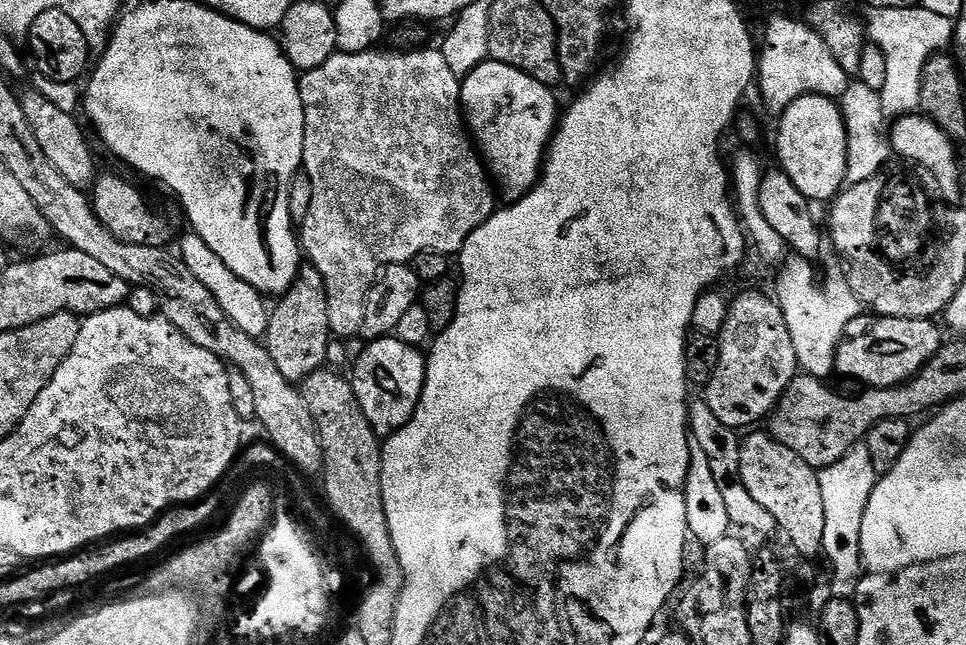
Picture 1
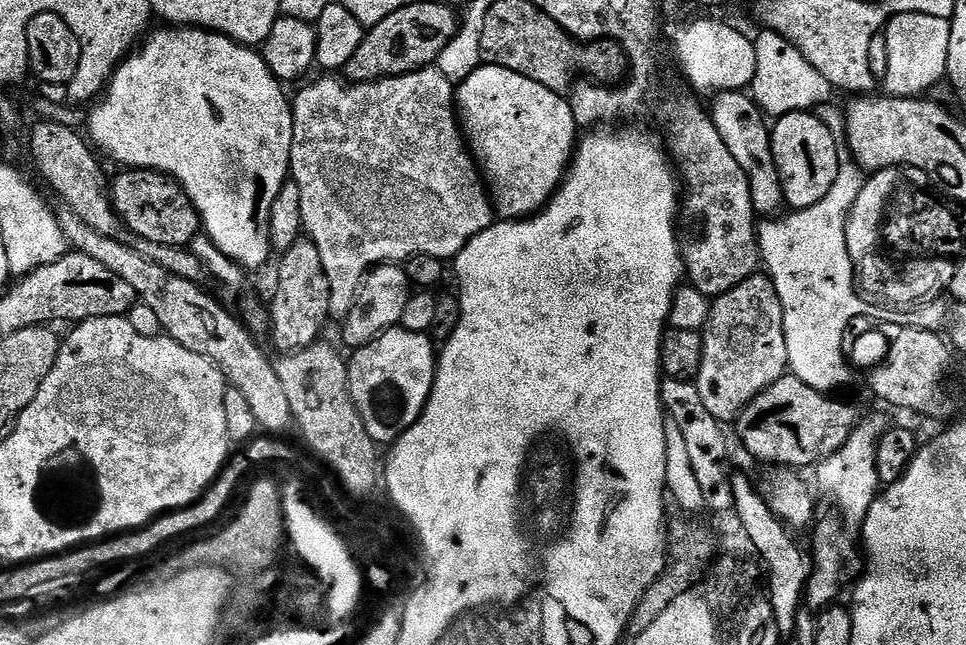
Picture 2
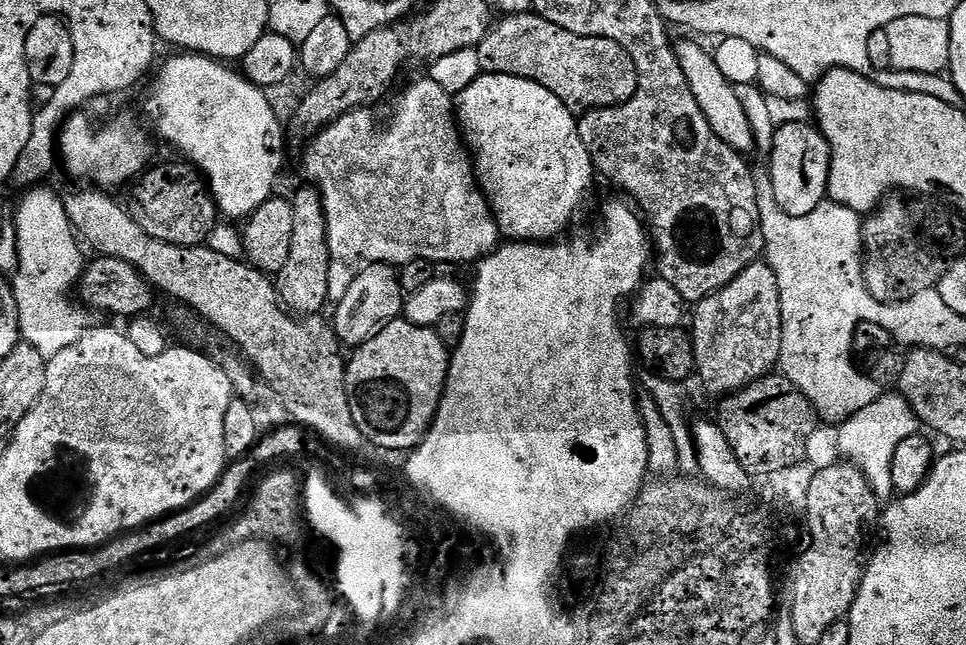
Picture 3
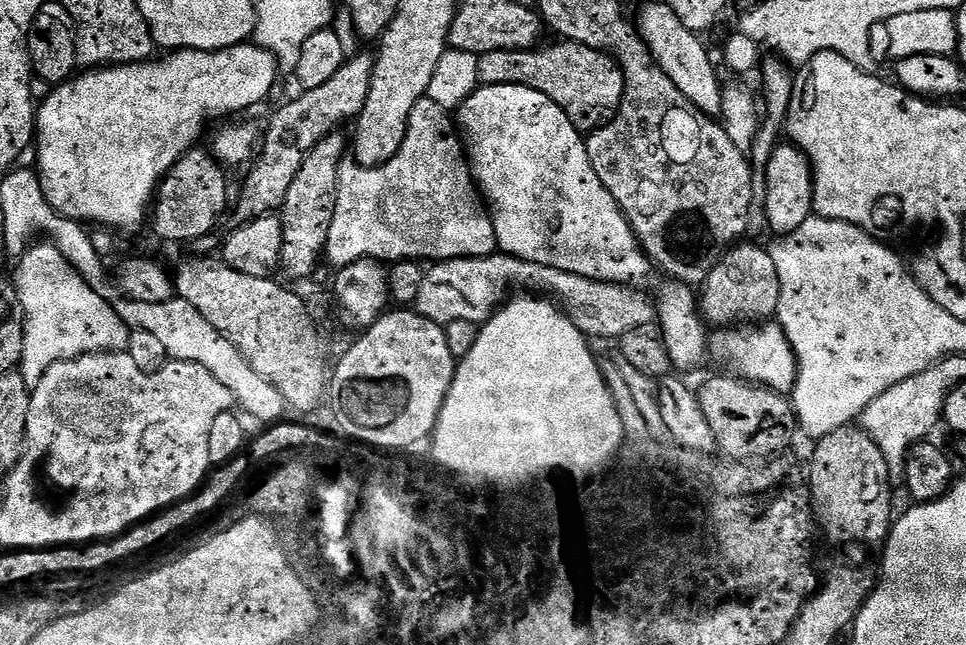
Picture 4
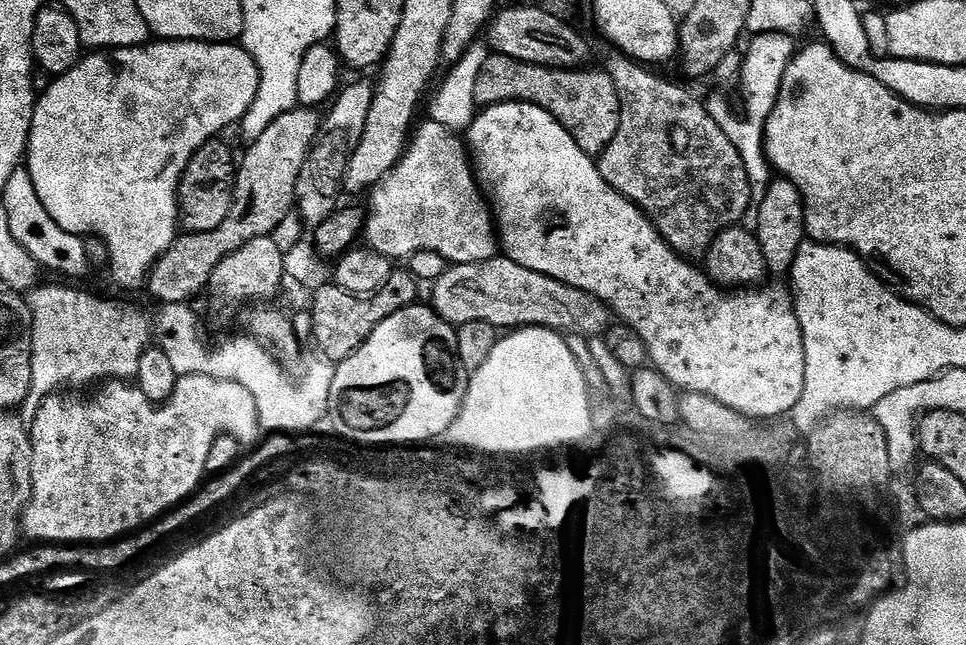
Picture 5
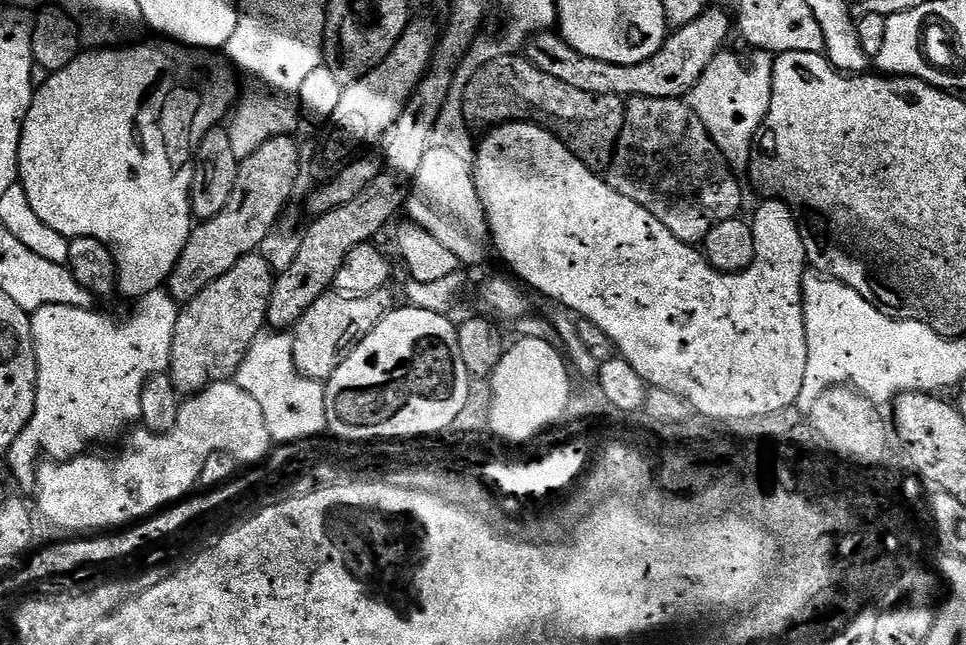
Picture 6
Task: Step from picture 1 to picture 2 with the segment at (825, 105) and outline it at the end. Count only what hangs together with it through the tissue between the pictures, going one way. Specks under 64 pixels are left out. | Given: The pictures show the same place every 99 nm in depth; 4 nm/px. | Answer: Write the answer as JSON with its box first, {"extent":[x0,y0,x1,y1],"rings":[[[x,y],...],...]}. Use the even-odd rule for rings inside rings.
{"extent":[771,110,838,210],"rings":[[[812,110],[791,112],[779,117],[771,125],[772,153],[784,191],[784,202],[789,209],[803,210],[826,197],[838,175],[838,146],[834,134]]]}

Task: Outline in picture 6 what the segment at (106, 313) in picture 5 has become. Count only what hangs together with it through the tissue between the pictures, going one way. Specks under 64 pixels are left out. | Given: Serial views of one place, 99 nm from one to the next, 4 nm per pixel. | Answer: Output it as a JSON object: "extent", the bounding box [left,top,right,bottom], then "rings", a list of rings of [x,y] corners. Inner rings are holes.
{"extent":[6,288,180,489],"rings":[[[164,288],[146,294],[133,308],[136,309],[132,316],[125,320],[115,320],[92,308],[75,308],[72,305],[42,306],[31,313],[32,337],[36,343],[36,405],[26,430],[6,457],[6,463],[12,467],[22,487],[35,489],[40,452],[45,452],[48,455],[45,457],[56,462],[70,460],[87,453],[88,444],[102,439],[107,432],[116,432],[123,424],[135,425],[141,419],[144,384],[171,365],[174,326],[180,317],[180,308],[171,292]]]}

